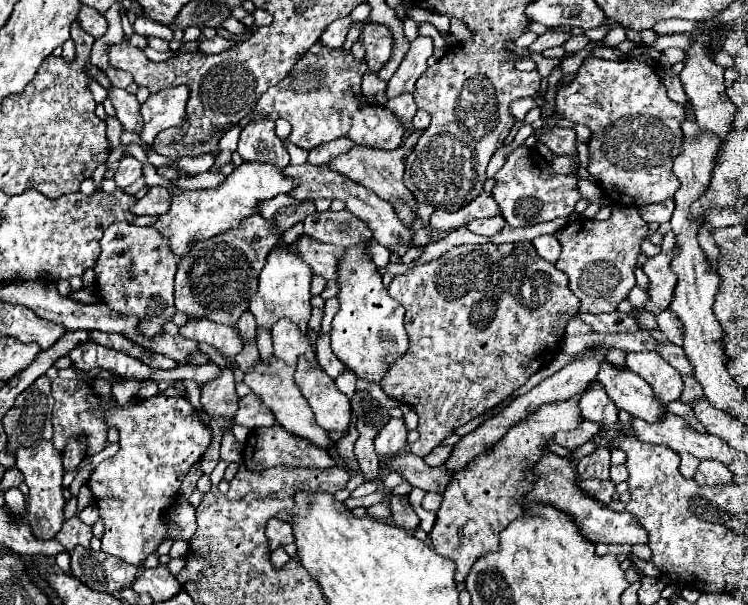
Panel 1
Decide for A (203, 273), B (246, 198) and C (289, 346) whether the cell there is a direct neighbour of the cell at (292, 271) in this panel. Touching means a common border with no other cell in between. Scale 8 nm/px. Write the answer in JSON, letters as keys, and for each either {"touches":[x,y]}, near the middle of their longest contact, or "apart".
{"A":{"touches":[260,273]},"B":"apart","C":{"touches":[291,321]}}

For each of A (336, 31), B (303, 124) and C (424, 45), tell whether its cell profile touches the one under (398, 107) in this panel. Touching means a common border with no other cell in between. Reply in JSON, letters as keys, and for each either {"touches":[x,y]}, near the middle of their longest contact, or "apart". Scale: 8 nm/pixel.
{"A":"apart","B":{"touches":[396,116]},"C":{"touches":[400,93]}}

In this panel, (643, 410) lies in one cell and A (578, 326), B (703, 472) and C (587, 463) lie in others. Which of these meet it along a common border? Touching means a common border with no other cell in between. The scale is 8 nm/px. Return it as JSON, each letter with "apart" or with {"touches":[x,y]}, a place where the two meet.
{"A":"apart","B":"apart","C":"apart"}

